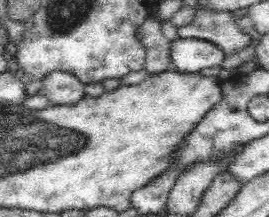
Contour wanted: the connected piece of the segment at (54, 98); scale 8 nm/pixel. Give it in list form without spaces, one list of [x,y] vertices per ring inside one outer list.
[[[50,71],[41,80],[41,93],[55,105],[75,105],[83,96],[85,84],[71,72]]]

